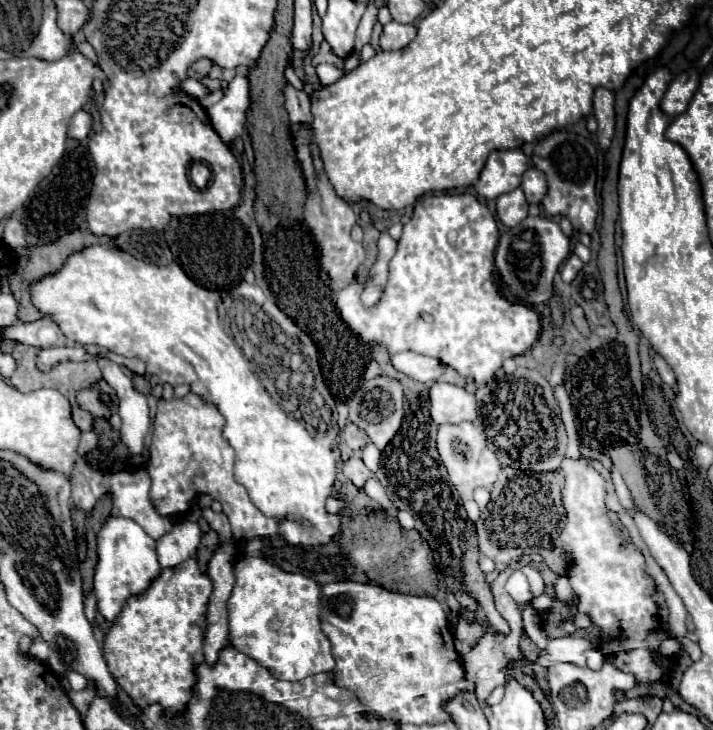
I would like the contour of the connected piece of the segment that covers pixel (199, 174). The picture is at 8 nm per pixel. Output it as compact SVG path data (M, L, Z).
M192 164L192 168L190 168L190 178L192 178L192 182L194 182L194 186L198 186L198 188L204 188L206 184L208 184L208 178L210 178L210 170L204 166L204 164Z

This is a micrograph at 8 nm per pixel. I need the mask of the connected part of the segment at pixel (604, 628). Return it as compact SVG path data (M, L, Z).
M586 456L580 458L564 458L560 464L560 472L566 476L562 488L562 502L566 508L566 526L560 534L562 548L572 554L568 566L568 580L572 586L574 596L578 598L578 612L586 614L594 626L600 628L602 644L598 650L606 656L606 662L616 666L622 672L634 674L636 684L662 684L672 674L670 668L660 666L654 656L660 654L660 642L672 638L672 630L668 628L668 606L664 594L656 588L654 578L646 570L646 558L636 544L624 538L622 530L616 522L608 516L606 508L606 480L604 476L592 466L592 460Z

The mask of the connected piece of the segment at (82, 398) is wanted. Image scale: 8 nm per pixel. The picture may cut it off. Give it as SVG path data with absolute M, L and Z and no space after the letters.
M106 380L96 382L92 388L80 390L80 392L76 394L76 400L78 400L80 408L88 410L92 416L110 418L112 414L118 412L118 398L116 398L116 392L108 386Z

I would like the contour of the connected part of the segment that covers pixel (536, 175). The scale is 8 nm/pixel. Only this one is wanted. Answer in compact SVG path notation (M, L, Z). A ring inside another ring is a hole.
M530 168L528 172L524 172L520 188L524 190L528 204L540 204L542 198L544 198L544 194L546 194L546 190L548 190L544 172L538 170L538 168Z

